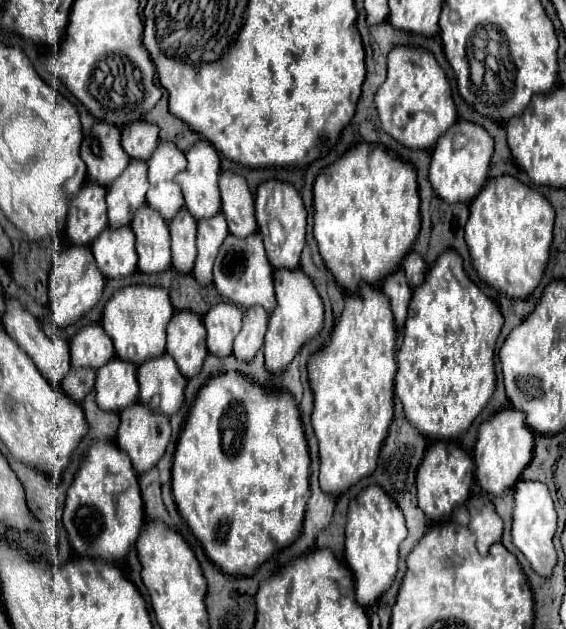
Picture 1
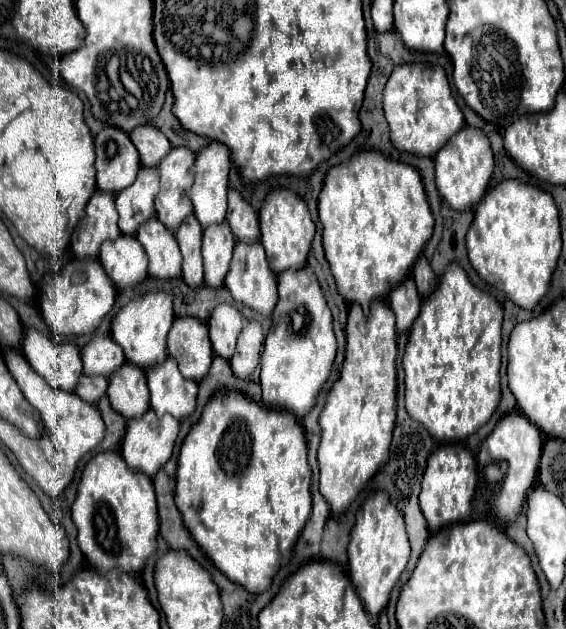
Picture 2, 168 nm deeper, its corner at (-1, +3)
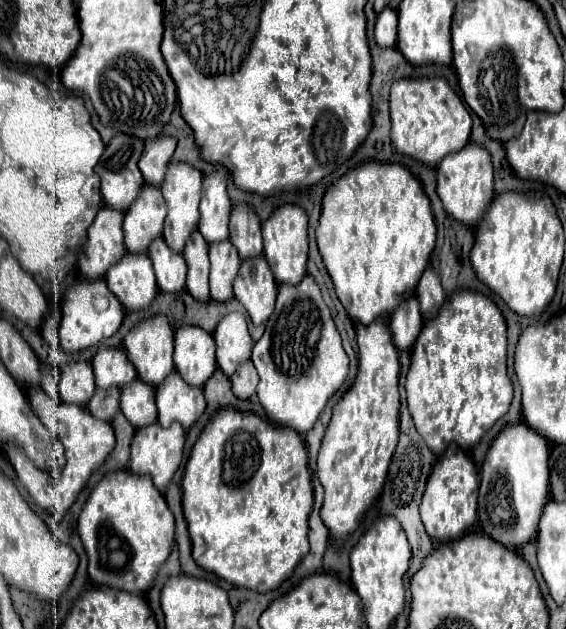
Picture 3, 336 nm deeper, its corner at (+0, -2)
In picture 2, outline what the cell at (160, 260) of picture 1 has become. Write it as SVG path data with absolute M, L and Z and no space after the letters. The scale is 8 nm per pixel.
M156 217L140 225L136 239L144 245L148 253L150 277L156 277L156 279L180 277L182 255L180 255L178 243L174 235L170 235L170 231Z

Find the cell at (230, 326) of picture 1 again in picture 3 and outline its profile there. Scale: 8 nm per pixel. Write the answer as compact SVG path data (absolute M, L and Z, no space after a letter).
M227 314L215 328L213 338L217 344L217 364L227 376L231 376L243 360L249 360L251 338L243 314Z

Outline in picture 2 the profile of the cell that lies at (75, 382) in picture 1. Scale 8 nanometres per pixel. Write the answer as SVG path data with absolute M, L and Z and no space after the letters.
M82 377L78 387L76 387L76 395L80 399L84 399L86 403L98 405L100 397L106 393L108 389L108 377Z

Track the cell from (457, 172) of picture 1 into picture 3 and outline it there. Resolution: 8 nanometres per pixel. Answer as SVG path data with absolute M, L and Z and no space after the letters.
M467 144L463 150L453 152L441 160L437 166L437 194L443 202L447 214L453 214L455 220L475 226L479 216L487 210L487 204L493 200L493 164L489 152L481 144Z

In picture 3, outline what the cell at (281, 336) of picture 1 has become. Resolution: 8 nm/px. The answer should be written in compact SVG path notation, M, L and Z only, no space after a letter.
M307 274L303 278L303 282L297 286L289 286L289 284L279 286L275 312L271 314L271 318L265 326L263 338L255 344L251 360L259 374L257 396L259 396L261 406L265 408L267 418L277 424L287 424L289 428L295 428L301 434L309 432L313 428L313 424L317 422L321 410L325 408L327 400L341 388L341 384L349 372L349 360L341 346L339 332L335 328L331 312L329 312L327 304L323 302L321 290L319 290L317 282L313 280L313 276Z

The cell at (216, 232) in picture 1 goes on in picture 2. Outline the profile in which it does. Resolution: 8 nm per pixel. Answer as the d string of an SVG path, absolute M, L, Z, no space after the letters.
M226 221L204 229L202 255L204 255L204 281L208 287L224 287L224 275L228 273L234 245L236 239Z

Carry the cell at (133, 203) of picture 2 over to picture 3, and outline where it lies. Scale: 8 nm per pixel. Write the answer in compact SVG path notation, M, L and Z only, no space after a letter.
M145 184L139 192L139 196L133 200L133 204L125 210L125 220L123 220L123 234L125 234L125 246L129 252L147 252L147 244L155 238L161 236L163 232L163 220L165 220L165 206L163 206L163 196L157 186Z

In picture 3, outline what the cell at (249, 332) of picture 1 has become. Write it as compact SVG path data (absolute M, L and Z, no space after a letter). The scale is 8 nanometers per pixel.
M251 360L239 364L237 372L231 376L231 384L233 384L233 392L239 398L249 398L255 394L259 380L257 380L257 372L255 372L255 366L251 364Z

